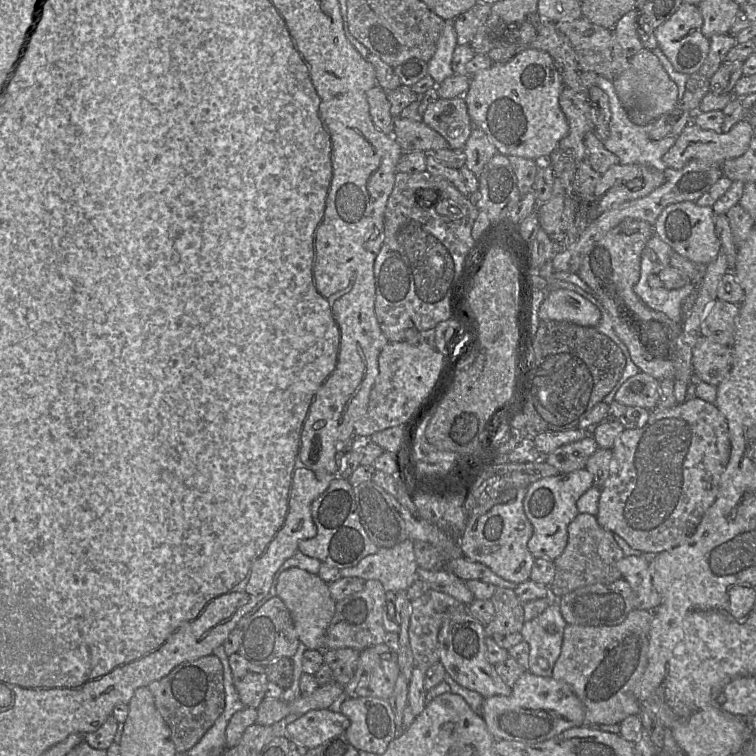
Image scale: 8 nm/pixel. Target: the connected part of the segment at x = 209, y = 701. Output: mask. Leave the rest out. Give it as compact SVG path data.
M214 654L181 663L168 675L147 687L153 694L157 710L171 731L171 740L177 752L185 752L195 746L225 708L223 667Z

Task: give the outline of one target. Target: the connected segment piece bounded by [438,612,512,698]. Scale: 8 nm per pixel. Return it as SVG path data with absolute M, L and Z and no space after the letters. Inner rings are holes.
M469 612L455 614L445 620L438 634L439 661L446 672L461 686L476 691L484 698L494 695L508 696L512 689L497 674L487 659L485 626Z

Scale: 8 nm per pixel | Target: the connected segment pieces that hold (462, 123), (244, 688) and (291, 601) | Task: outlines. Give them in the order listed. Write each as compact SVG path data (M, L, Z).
M464 97L439 98L429 104L423 122L444 137L452 150L463 150L474 127Z
M238 652L228 658L234 686L245 707L257 708L265 698L268 678L266 666L255 665Z
M299 567L283 571L277 582L277 595L288 608L300 642L308 649L324 651L324 637L334 616L336 602L331 597L328 584L317 574Z

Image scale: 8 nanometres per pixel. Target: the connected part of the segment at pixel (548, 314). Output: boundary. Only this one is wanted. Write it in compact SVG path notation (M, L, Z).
M562 288L547 294L538 316L541 321L566 321L595 328L601 320L601 312L594 304L578 293Z

